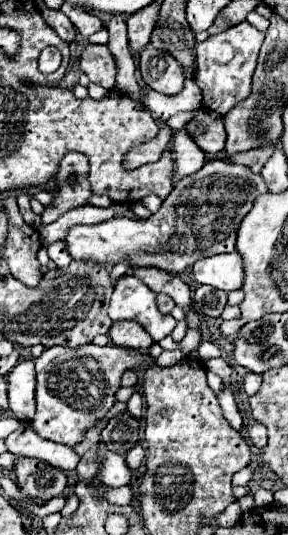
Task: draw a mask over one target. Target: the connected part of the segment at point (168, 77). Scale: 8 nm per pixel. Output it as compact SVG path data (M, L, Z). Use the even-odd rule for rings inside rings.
M146 46L140 52L140 74L146 86L162 94L180 92L186 78L182 66L176 62L174 56L152 46Z

